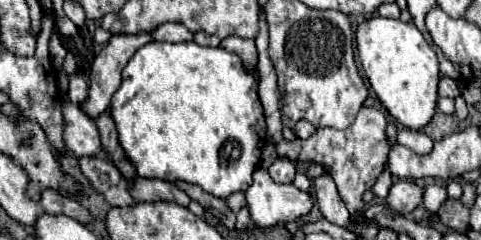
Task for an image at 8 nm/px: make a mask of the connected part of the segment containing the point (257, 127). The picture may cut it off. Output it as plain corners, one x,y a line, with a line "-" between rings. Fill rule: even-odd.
151,41
141,47
123,69
123,83
111,99
119,143
127,159
135,163
137,175
163,181
181,179
221,199
235,191
245,191
253,181
253,171
259,167
261,147
267,135
257,85
259,71
247,71
243,59
223,47
201,47
193,41

